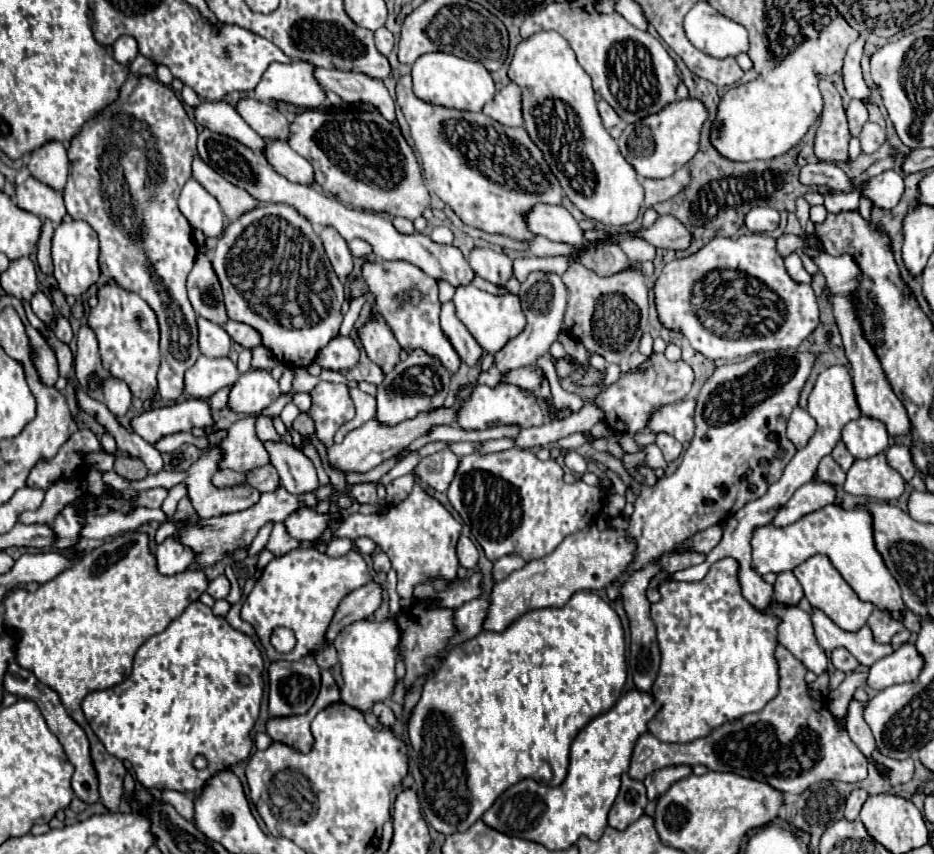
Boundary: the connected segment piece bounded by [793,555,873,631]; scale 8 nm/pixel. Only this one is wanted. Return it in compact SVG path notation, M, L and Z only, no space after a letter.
M813 555L813 557L809 557L793 573L801 581L801 585L805 589L805 597L811 603L811 607L821 609L843 631L859 631L867 623L867 619L869 619L871 611L873 611L873 605L869 601L861 601L857 597L857 593L849 587L849 583L831 565L827 555Z

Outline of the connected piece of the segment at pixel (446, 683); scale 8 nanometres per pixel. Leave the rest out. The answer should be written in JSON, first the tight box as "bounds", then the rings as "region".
{"bounds":[409,591,627,835],"region":[[[579,591],[575,593],[563,607],[547,607],[547,609],[533,609],[519,617],[511,627],[507,627],[503,633],[493,633],[493,631],[481,631],[477,637],[453,647],[449,655],[445,657],[443,665],[439,671],[427,679],[423,685],[423,693],[419,703],[415,705],[411,717],[409,717],[409,739],[413,747],[413,763],[415,769],[415,783],[417,783],[417,795],[421,809],[425,813],[425,819],[429,825],[433,825],[439,833],[451,835],[451,833],[461,833],[467,831],[481,815],[493,805],[493,801],[511,785],[519,783],[521,779],[535,779],[545,785],[561,785],[565,775],[567,775],[567,765],[569,765],[569,747],[575,735],[597,715],[609,711],[617,703],[617,699],[623,693],[627,679],[627,663],[625,660],[625,633],[619,615],[613,611],[613,607],[603,601],[599,595],[591,591]]]}

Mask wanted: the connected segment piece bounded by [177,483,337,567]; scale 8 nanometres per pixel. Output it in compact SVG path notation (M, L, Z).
M319 485L317 491L313 493L305 493L305 495L291 495L289 491L279 487L277 491L273 493L263 493L261 495L261 501L247 509L247 511L239 511L239 513L229 513L229 515L221 515L221 517L211 517L211 519L199 519L197 523L185 527L185 529L179 529L177 531L177 537L183 545L191 547L199 557L197 557L197 565L205 567L205 565L213 565L217 563L219 559L223 559L223 555L227 553L233 553L241 547L247 547L251 545L251 541L255 539L257 531L265 525L265 523L277 523L277 521L285 521L293 511L299 511L303 507L317 507L321 501L331 501L333 499L333 493L337 491L335 485Z

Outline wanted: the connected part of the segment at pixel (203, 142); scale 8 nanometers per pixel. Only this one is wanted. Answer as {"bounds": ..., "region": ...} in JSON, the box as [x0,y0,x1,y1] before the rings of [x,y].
{"bounds":[197,129,475,287],"region":[[[203,129],[199,133],[199,139],[197,139],[197,149],[199,149],[199,157],[211,169],[215,169],[229,183],[249,191],[255,199],[259,199],[263,203],[267,203],[267,201],[287,203],[287,205],[295,207],[301,215],[305,215],[313,225],[317,225],[317,227],[329,227],[329,225],[335,227],[345,241],[351,241],[351,239],[357,239],[357,237],[365,239],[373,247],[375,257],[379,257],[383,261],[395,261],[397,259],[397,261],[413,263],[421,271],[425,271],[429,277],[445,279],[455,287],[469,285],[471,279],[475,277],[473,269],[469,267],[467,259],[461,255],[461,251],[457,247],[433,243],[427,235],[421,235],[421,233],[403,235],[403,233],[395,231],[391,221],[381,217],[379,213],[367,213],[367,211],[351,209],[351,207],[343,205],[339,199],[329,197],[321,191],[315,191],[315,187],[309,187],[309,185],[303,185],[303,183],[293,183],[293,181],[285,179],[283,175],[275,173],[271,169],[271,165],[267,163],[267,159],[263,157],[263,153],[251,151],[249,147],[245,147],[243,143],[239,143],[239,141],[227,137],[227,135],[219,135],[215,131]]]}

